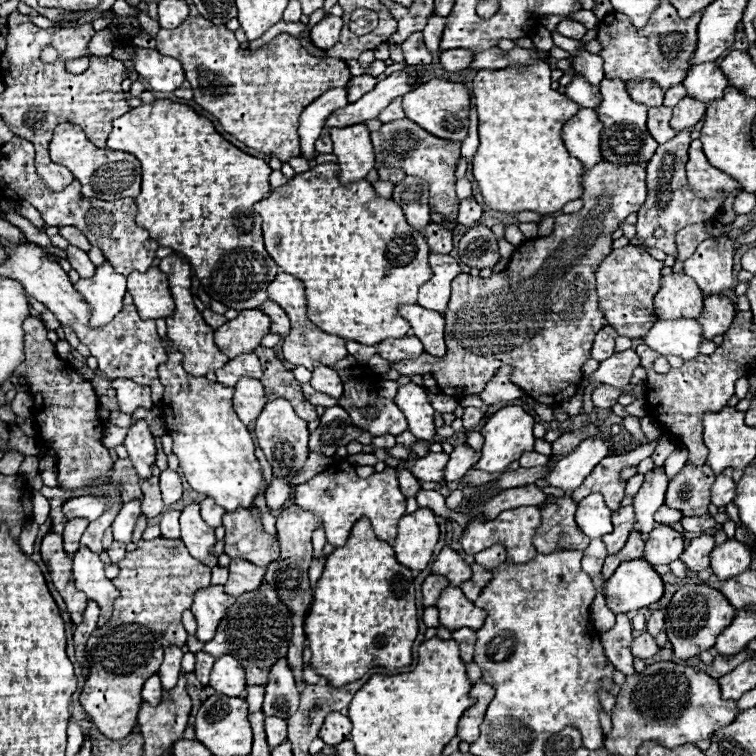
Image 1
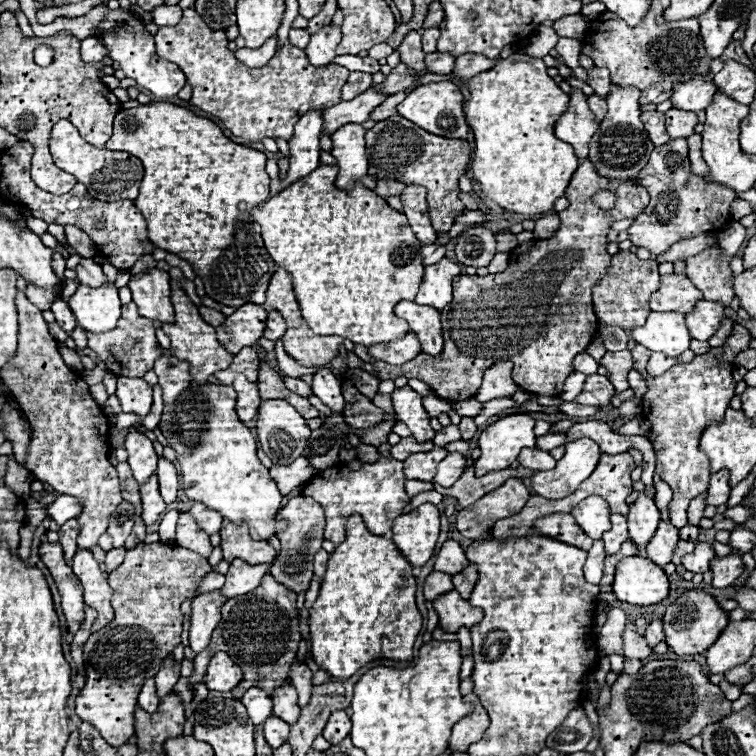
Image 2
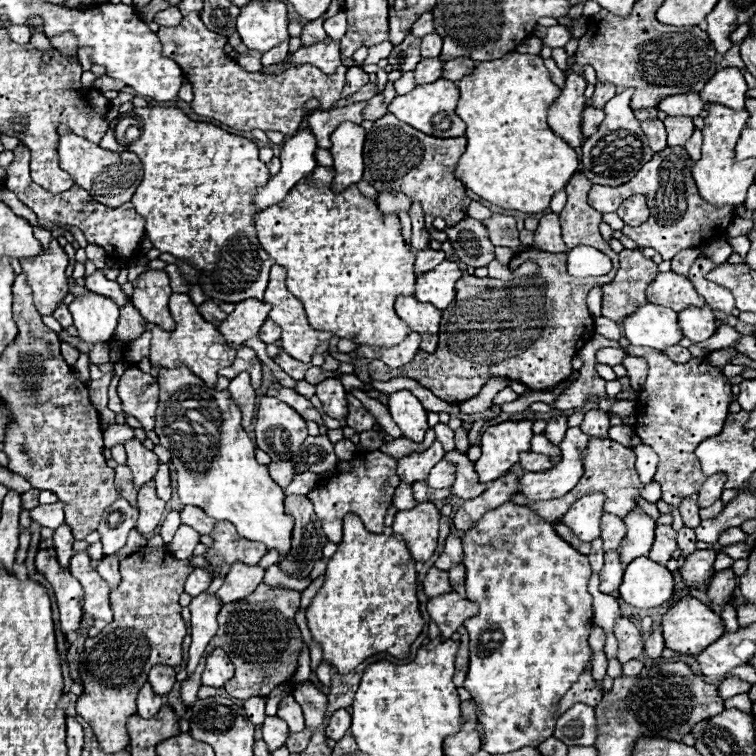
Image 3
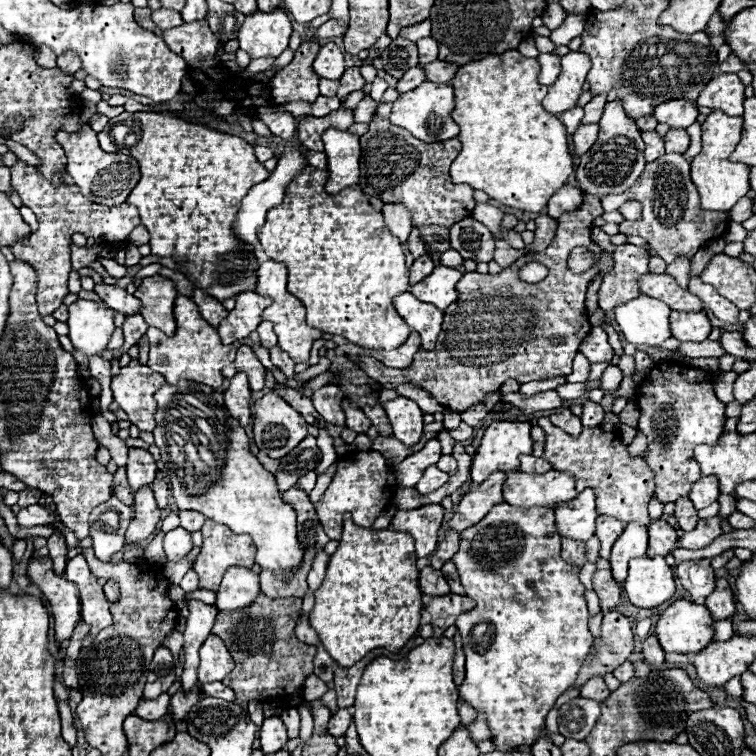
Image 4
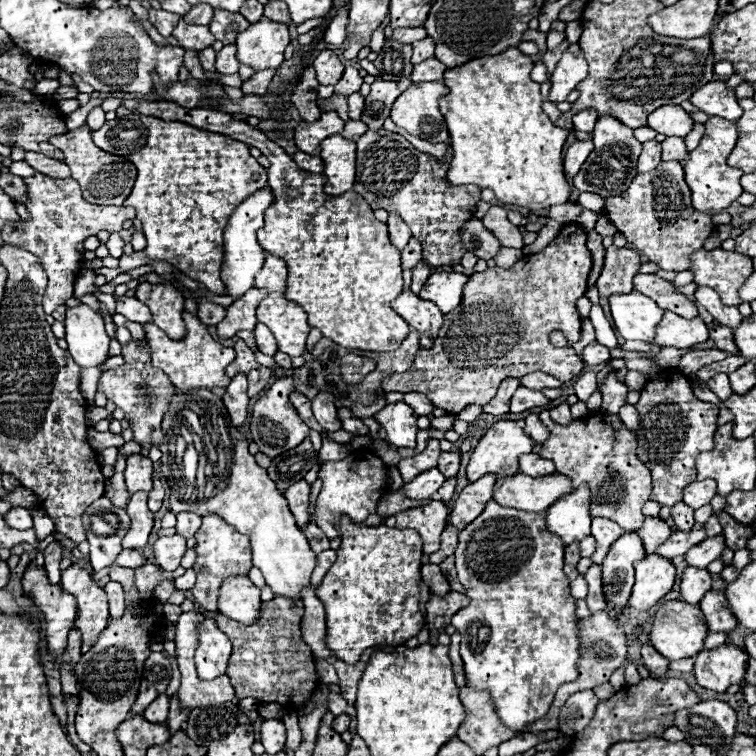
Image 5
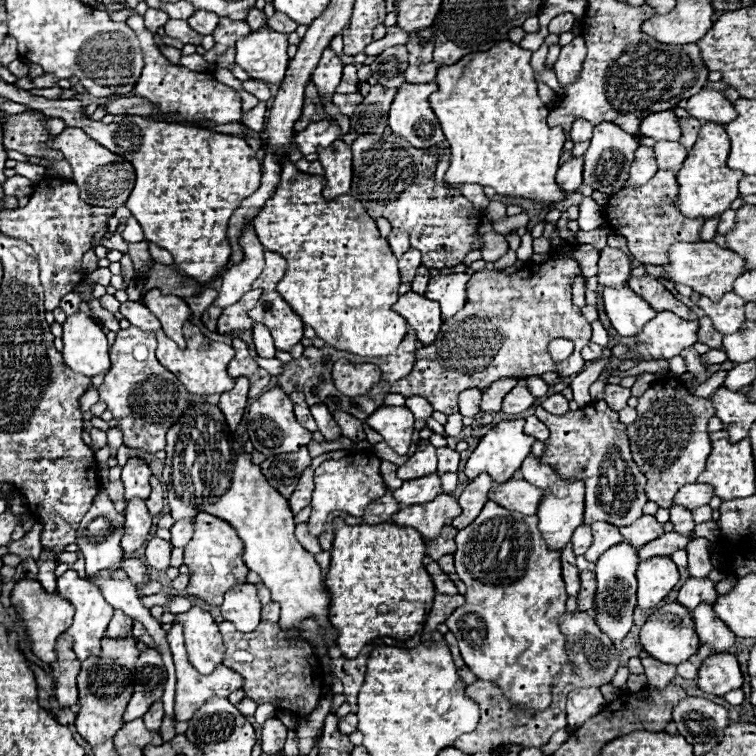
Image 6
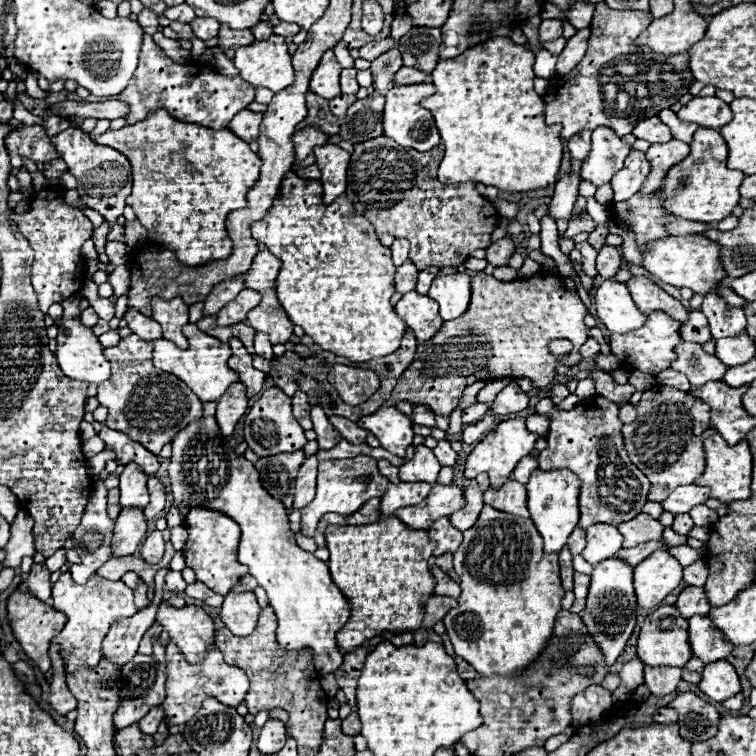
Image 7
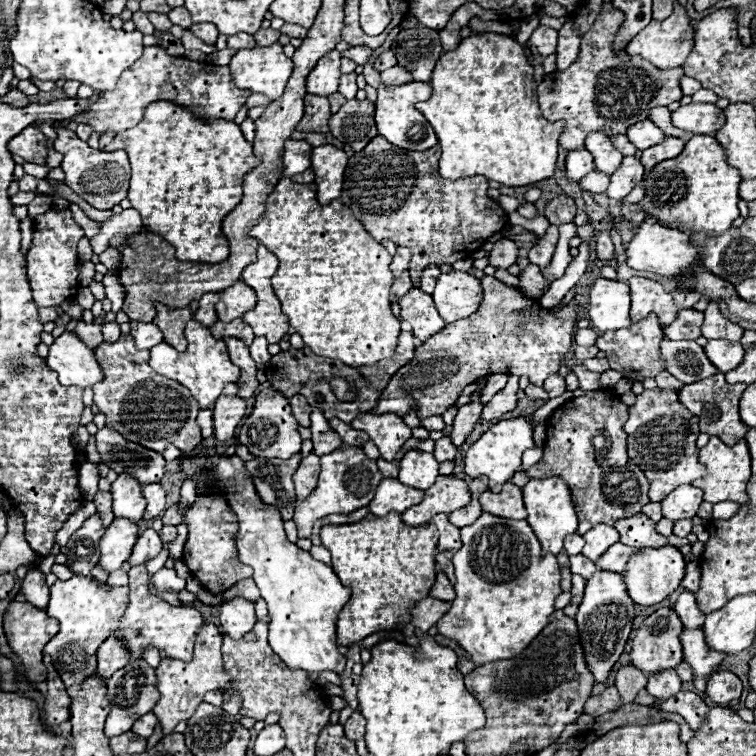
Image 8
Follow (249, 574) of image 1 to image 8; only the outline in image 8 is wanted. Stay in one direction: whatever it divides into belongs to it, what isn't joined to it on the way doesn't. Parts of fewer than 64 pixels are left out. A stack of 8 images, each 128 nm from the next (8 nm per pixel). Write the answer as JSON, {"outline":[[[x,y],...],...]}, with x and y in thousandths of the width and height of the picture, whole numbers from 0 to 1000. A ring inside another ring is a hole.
{"outline":[[[307,791],[291,802],[291,825],[296,839],[315,847],[328,839],[339,825],[336,796],[325,791]]]}

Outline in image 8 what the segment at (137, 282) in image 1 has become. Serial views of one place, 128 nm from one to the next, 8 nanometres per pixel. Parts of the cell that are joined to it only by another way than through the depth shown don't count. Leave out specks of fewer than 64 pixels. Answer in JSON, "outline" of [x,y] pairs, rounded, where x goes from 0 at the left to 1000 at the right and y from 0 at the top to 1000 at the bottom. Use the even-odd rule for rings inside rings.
{"outline":[[[206,402],[206,410],[209,410],[209,418],[206,418],[206,429],[209,434],[214,437],[217,442],[217,450],[230,458],[233,463],[243,466],[249,452],[243,447],[243,431],[249,423],[254,423],[254,413],[251,407],[233,407],[233,410],[225,410],[222,405],[217,402]]]}

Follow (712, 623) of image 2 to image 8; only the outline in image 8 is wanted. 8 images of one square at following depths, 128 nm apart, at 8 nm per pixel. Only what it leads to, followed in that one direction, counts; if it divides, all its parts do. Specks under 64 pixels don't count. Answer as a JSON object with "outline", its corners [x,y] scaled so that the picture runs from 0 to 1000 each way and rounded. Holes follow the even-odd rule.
{"outline":[[[873,804],[868,807],[862,815],[857,815],[849,828],[844,831],[839,847],[836,847],[836,878],[841,884],[847,884],[854,892],[865,892],[881,884],[894,884],[902,873],[902,852],[899,852],[899,836],[902,836],[902,823],[897,817],[897,812],[892,812],[889,804]]]}

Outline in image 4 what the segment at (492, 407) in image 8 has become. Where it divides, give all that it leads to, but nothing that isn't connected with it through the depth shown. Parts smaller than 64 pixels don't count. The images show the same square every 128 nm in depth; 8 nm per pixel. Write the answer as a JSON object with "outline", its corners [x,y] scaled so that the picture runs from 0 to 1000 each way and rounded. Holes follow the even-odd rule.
{"outline":[[[725,516],[725,519],[714,519],[706,521],[701,526],[690,526],[685,519],[675,519],[667,524],[667,529],[685,540],[690,540],[696,548],[712,545],[712,542],[730,542],[730,540],[741,540],[746,534],[746,529],[738,524],[735,516]]]}

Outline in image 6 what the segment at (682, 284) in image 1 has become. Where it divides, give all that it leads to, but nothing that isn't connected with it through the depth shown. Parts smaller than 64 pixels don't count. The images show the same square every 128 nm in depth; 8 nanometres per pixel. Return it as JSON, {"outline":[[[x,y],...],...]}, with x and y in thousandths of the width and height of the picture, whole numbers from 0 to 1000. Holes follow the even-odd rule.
{"outline":[[[847,365],[847,368],[833,368],[831,370],[831,378],[844,389],[849,392],[868,413],[876,413],[876,410],[886,410],[892,413],[894,418],[905,421],[905,423],[923,423],[923,418],[910,407],[905,405],[899,397],[894,397],[886,384],[878,381],[878,376],[862,365]]]}

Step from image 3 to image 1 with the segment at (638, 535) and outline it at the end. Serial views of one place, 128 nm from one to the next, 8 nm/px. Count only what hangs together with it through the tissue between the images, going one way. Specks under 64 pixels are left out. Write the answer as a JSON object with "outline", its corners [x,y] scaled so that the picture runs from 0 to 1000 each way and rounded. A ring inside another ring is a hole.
{"outline":[[[878,616],[854,624],[852,640],[839,659],[841,701],[847,701],[852,709],[857,709],[860,701],[868,696],[865,677],[878,667],[881,646],[884,646],[884,630],[878,624]]]}

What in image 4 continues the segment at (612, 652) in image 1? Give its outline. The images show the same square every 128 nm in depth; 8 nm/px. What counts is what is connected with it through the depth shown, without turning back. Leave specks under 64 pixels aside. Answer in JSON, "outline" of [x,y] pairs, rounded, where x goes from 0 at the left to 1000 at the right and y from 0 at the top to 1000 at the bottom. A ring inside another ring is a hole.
{"outline":[[[775,743],[775,746],[770,749],[770,754],[767,754],[767,767],[770,767],[770,772],[772,772],[778,780],[783,780],[786,757],[788,757],[788,746],[780,746],[780,743]]]}

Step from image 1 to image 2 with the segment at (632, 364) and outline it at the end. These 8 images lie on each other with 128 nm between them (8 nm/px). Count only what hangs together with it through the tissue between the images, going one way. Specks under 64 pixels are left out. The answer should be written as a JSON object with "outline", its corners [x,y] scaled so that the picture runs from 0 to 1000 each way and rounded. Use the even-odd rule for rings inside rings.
{"outline":[[[833,463],[823,466],[802,466],[802,471],[794,476],[794,484],[799,484],[807,495],[807,505],[812,508],[815,519],[825,519],[831,511],[831,492],[836,489],[836,468]],[[757,495],[757,497],[749,503],[749,508],[746,508],[743,529],[749,529],[749,532],[759,529],[759,526],[762,526],[762,524],[770,519],[772,503],[775,503],[775,497],[772,497],[772,495]]]}

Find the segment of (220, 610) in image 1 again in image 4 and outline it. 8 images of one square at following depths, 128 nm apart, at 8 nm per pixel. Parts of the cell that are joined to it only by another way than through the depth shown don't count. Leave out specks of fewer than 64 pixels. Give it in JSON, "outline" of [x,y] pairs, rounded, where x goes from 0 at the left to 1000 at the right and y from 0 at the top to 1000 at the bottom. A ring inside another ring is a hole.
{"outline":[[[251,794],[249,804],[251,804],[251,815],[249,815],[246,833],[243,833],[246,878],[243,878],[243,889],[238,894],[241,910],[246,915],[262,905],[262,897],[259,897],[259,886],[262,886],[262,876],[265,876],[262,862],[265,862],[267,849],[278,841],[283,817],[288,812],[288,804],[283,799],[270,799],[265,794]]]}

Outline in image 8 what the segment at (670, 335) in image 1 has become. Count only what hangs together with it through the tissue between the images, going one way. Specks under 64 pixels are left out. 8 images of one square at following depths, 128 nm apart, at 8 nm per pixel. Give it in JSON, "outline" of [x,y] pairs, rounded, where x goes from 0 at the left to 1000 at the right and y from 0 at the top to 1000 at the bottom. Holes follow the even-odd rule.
{"outline":[[[791,368],[780,384],[778,415],[780,426],[796,439],[836,431],[831,378],[817,370]]]}

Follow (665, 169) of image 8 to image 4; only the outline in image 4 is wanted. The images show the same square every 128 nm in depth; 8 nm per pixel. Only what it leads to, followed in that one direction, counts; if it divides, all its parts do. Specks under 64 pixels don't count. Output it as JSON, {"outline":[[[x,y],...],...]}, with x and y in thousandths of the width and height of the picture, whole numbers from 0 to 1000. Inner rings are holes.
{"outline":[[[944,146],[942,151],[937,151],[934,161],[929,164],[929,201],[915,212],[915,241],[926,254],[931,278],[963,280],[992,251],[992,220],[963,214],[963,206],[979,188],[979,177],[981,156],[955,151],[955,146]]]}

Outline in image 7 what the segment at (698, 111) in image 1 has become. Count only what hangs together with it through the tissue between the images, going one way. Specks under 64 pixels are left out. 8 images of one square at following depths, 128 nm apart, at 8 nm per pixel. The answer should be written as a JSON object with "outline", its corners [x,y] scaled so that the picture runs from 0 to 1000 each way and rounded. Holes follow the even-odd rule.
{"outline":[[[886,185],[881,190],[862,190],[854,201],[854,209],[862,217],[862,228],[847,254],[860,257],[860,254],[870,251],[876,243],[876,235],[881,235],[881,225],[886,225],[889,220],[902,214],[902,209],[907,209],[910,198],[913,198],[913,193],[907,188],[897,188],[897,185]]]}

